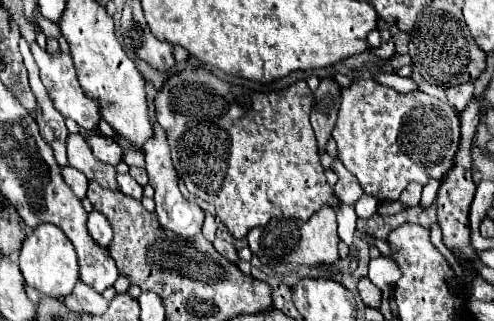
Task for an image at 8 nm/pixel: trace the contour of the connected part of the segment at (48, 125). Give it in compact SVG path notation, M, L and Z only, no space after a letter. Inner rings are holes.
M20 39L20 51L22 51L22 57L24 57L24 65L28 69L28 75L30 75L30 87L32 87L32 93L36 97L36 113L34 113L34 119L40 127L40 135L42 139L54 149L54 155L56 155L56 161L60 167L66 167L68 165L68 159L66 159L66 137L68 137L68 131L66 131L66 125L64 125L64 117L54 109L42 81L40 81L40 75L38 75L38 67L34 63L34 57L30 53L30 47L26 43L26 39Z

